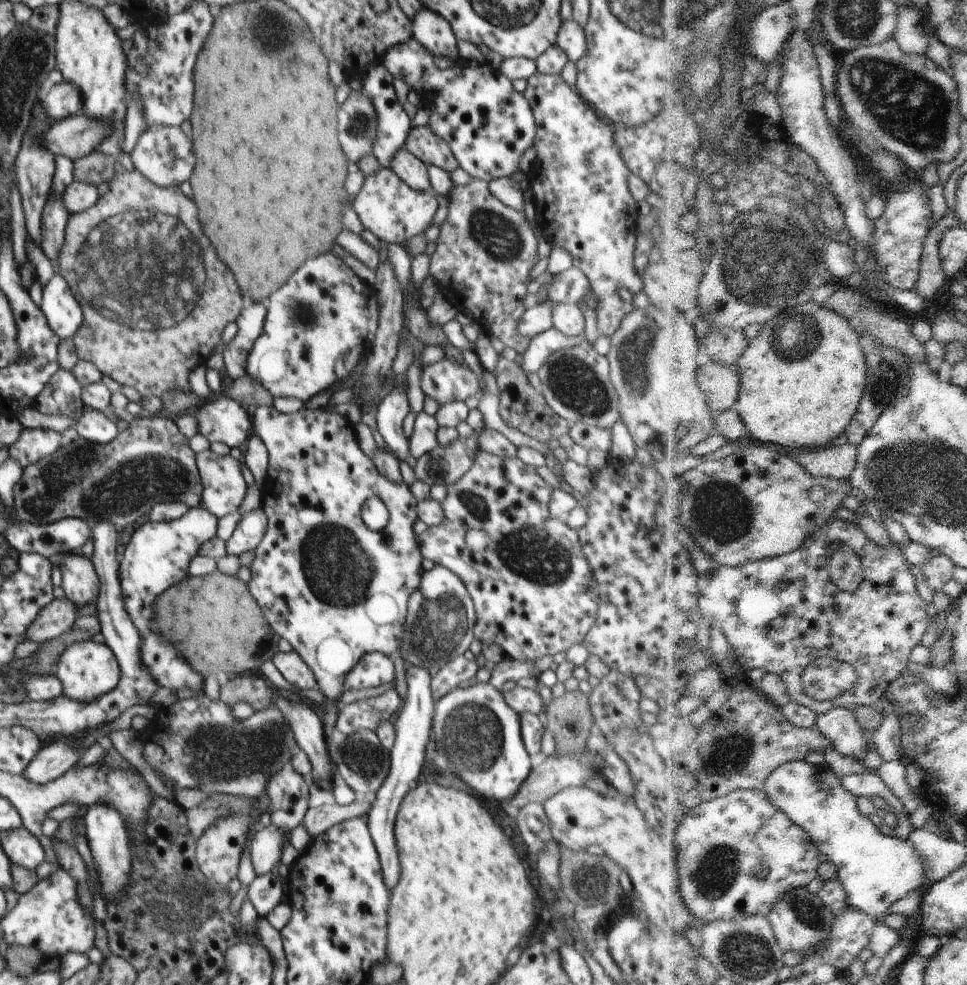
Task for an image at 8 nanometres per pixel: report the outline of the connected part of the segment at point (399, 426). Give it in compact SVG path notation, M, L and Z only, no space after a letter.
M394 381L394 388L382 400L376 420L377 429L384 439L387 448L399 460L406 460L410 454L409 438L403 429L403 420L411 411L408 405L406 390Z

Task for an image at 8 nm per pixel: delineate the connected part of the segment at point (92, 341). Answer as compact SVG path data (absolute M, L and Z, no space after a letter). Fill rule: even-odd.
M138 169L118 171L115 177L109 182L110 191L99 198L94 206L83 210L81 213L69 215L68 224L65 230L65 241L59 254L58 272L62 274L71 286L75 297L79 299L83 308L83 323L75 336L75 349L77 357L82 360L93 362L97 369L104 375L112 377L120 385L134 387L142 397L154 395L161 397L169 390L178 389L183 393L192 392L188 383L188 374L197 366L205 365L214 348L221 344L222 331L227 324L234 322L244 310L242 303L242 291L230 268L216 256L216 250L212 248L210 240L204 236L202 226L198 222L198 210L196 204L182 194L179 186L161 187L138 172Z

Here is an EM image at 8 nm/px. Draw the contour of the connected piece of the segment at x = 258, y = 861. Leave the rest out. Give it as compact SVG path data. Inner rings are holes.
M274 823L256 830L249 846L256 876L270 873L274 866L279 866L284 840L285 832Z

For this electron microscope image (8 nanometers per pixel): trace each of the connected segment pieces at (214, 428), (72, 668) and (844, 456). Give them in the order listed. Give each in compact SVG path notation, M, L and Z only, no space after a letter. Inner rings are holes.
M217 395L210 404L201 406L197 415L200 433L210 442L239 447L253 433L251 411L228 396Z
M90 640L69 646L58 661L55 675L62 683L62 695L81 703L89 703L116 688L120 673L118 661L108 645Z
M847 442L830 448L814 448L800 456L800 462L816 477L850 479L859 465L859 446Z

